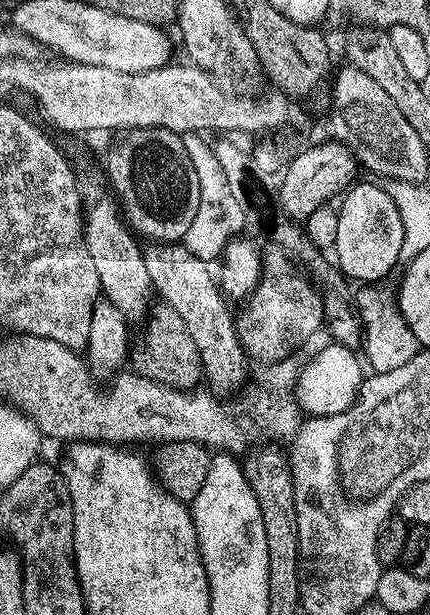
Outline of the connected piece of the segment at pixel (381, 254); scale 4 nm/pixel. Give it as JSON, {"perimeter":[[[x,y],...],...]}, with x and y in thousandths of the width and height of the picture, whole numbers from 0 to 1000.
{"perimeter":[[[847,294],[840,301],[826,301],[798,315],[800,328],[786,333],[786,389],[777,400],[777,424],[802,452],[847,457],[837,460],[879,460],[919,431],[933,429],[940,387],[935,350],[891,299],[863,301]]]}

